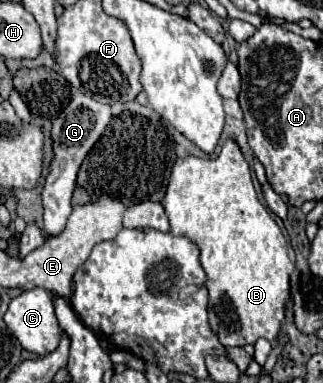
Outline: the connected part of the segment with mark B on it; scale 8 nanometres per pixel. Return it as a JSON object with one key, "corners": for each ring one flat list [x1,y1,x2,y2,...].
{"corners":[[227,140,217,158,195,158,187,156,177,160,169,178,167,194,163,200,169,216,171,234,187,236,199,248,199,262,207,274,209,290,209,326,217,334,219,342,229,346,255,344,257,338,273,342,279,336,281,322,285,320,285,304,289,300,289,274,295,264,289,258,287,240,281,228,271,218,267,208,259,202,251,182,249,166,233,140]]}

